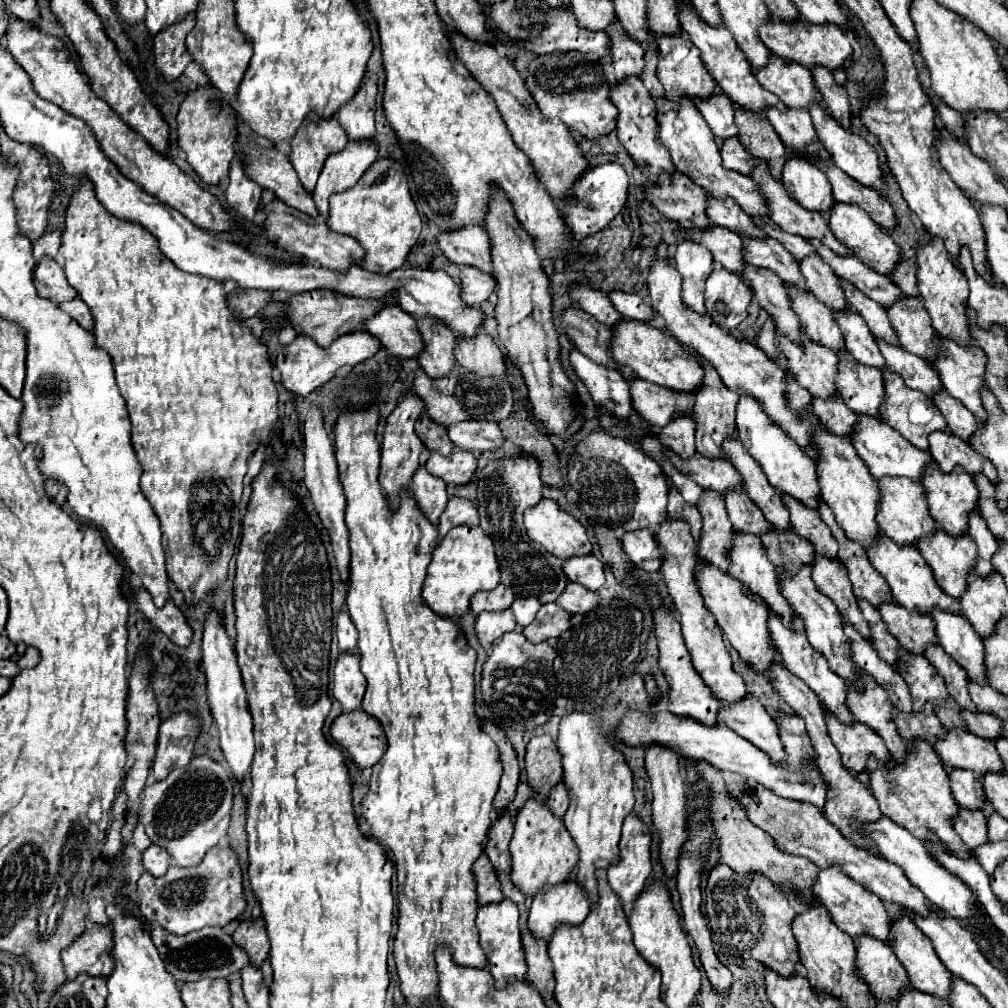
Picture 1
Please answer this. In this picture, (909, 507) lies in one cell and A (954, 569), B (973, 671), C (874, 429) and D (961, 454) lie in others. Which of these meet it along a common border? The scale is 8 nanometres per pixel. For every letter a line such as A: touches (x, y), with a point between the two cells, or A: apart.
A: touches (926, 537)
B: apart
C: touches (899, 476)
D: apart

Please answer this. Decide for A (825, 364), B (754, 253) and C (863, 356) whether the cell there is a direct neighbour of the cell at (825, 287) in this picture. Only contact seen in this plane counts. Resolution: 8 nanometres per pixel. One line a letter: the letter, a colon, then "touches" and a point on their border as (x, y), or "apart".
A: apart
B: touches (803, 277)
C: touches (841, 311)

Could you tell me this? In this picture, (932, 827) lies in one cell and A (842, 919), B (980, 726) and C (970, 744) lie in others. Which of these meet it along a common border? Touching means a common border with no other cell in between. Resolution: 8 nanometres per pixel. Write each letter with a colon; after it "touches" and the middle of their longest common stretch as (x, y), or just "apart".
A: apart
B: apart
C: touches (937, 754)

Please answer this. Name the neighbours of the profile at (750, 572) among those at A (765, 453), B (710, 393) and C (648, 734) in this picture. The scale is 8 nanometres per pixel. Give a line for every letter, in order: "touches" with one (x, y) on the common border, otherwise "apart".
A: apart
B: apart
C: apart

